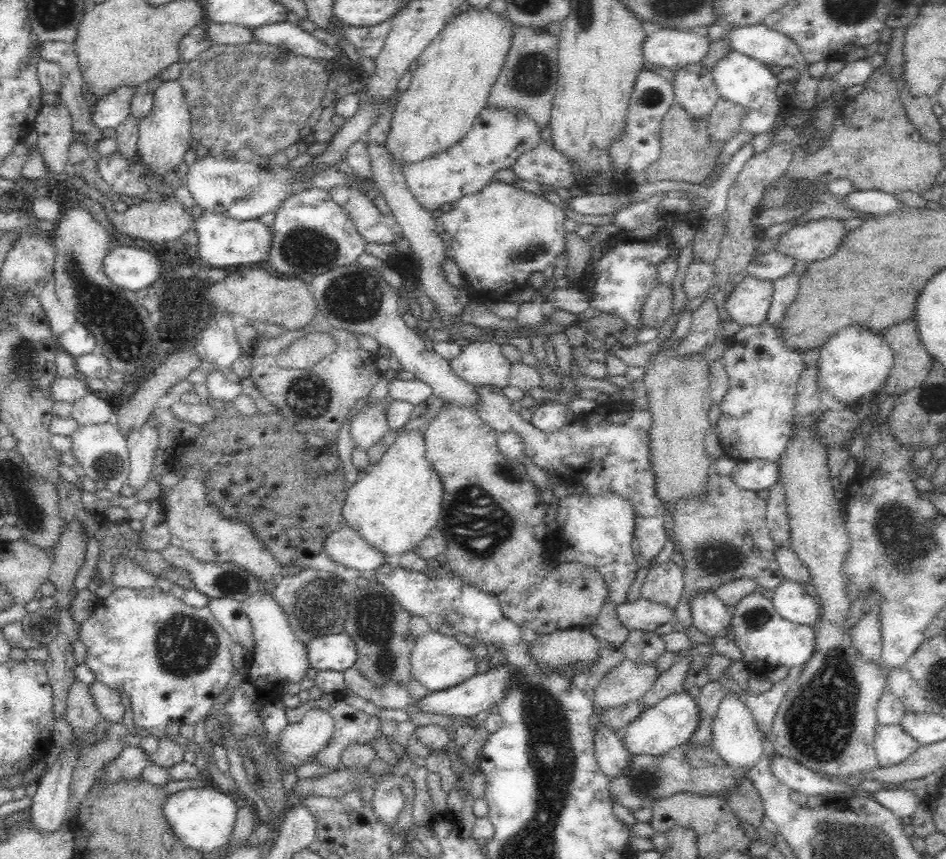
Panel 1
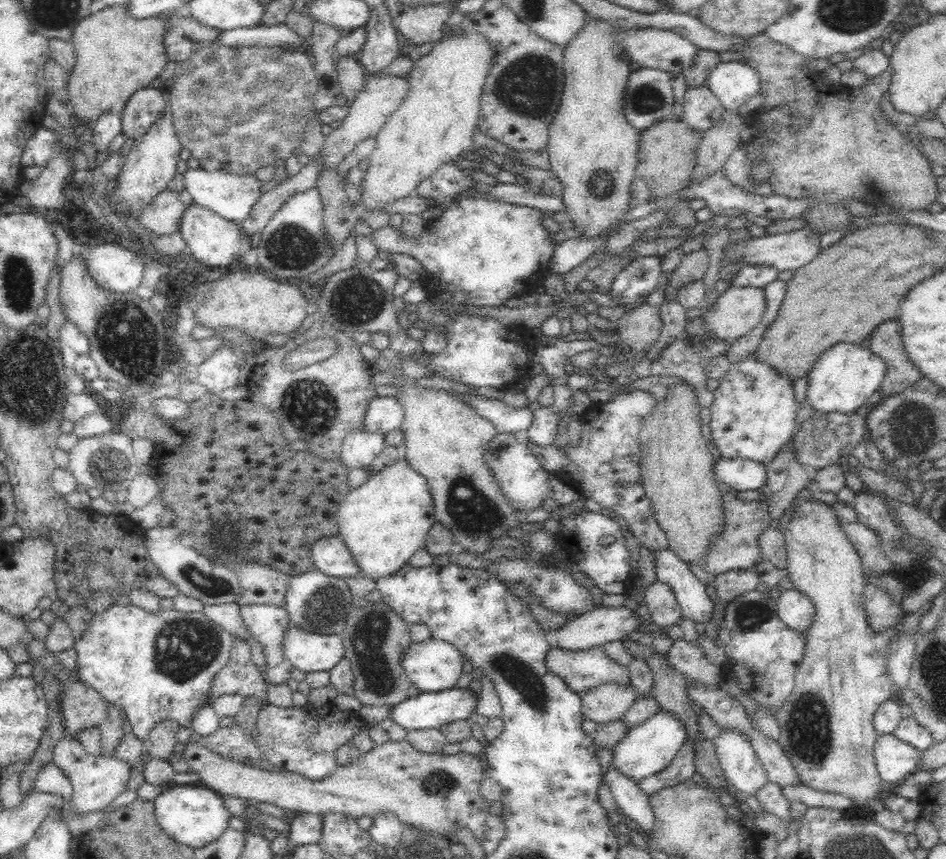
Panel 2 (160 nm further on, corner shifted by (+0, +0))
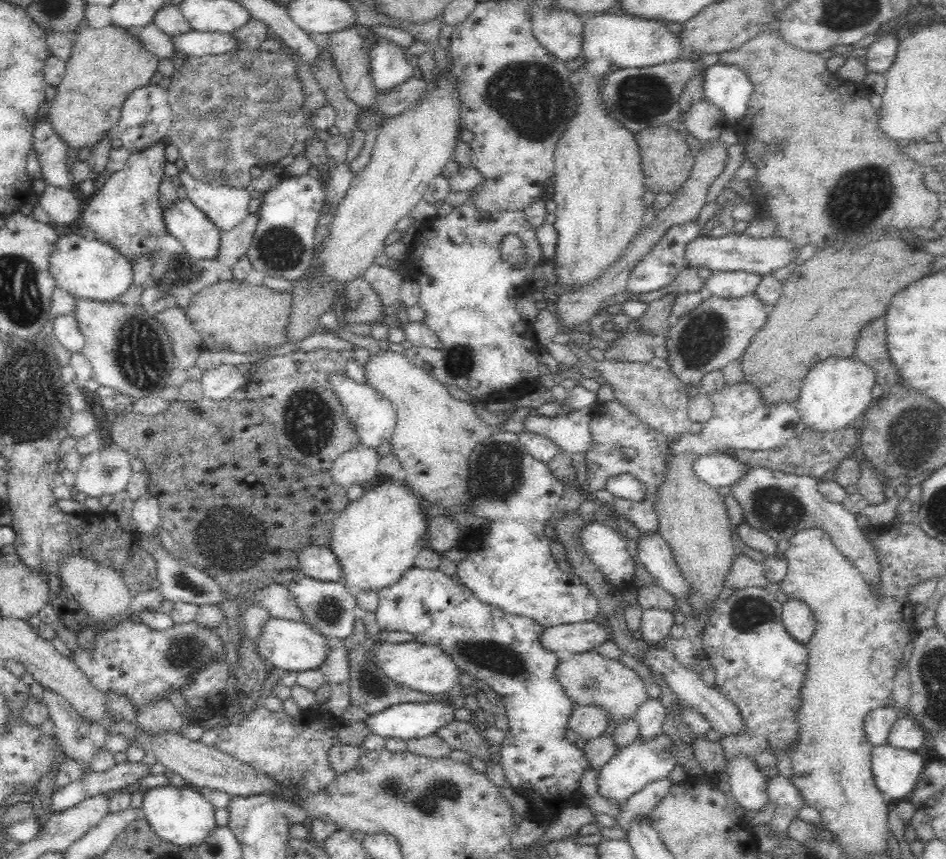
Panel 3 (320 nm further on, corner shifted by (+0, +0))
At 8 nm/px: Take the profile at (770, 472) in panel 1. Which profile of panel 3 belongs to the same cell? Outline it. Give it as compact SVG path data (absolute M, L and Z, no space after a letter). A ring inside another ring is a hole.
M724 453L697 455L692 462L692 471L696 477L714 489L730 487L741 480L747 472L746 468L747 465Z

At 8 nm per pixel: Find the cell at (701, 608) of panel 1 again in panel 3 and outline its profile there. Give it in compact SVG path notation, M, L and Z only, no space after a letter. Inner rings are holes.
M640 532L637 540L638 560L652 574L655 582L676 598L688 598L688 583L684 581L671 548L664 537L656 532Z

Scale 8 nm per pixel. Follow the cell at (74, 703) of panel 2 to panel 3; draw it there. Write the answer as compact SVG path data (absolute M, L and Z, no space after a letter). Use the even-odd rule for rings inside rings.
M49 688L43 690L43 703L54 721L52 733L61 742L65 756L74 759L84 775L90 772L92 757L105 746L104 727L82 719L68 701Z

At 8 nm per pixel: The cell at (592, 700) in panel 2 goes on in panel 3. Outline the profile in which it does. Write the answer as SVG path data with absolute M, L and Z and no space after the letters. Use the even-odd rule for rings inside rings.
M575 705L566 725L576 732L579 738L589 741L604 734L607 724L606 711L592 705Z

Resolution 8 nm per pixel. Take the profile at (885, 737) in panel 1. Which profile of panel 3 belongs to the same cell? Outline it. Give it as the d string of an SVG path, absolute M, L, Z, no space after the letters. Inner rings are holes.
M887 742L872 749L872 776L886 800L904 800L915 789L923 768L924 758L917 751L894 748Z

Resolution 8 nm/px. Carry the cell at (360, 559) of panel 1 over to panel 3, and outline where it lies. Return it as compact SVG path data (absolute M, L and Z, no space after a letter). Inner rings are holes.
M312 545L304 548L296 558L298 570L304 576L324 582L340 581L340 563L327 545Z

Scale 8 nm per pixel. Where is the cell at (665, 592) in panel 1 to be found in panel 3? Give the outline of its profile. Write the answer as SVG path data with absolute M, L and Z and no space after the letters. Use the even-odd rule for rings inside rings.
M652 607L643 609L641 616L640 632L642 640L649 646L655 646L657 642L669 636L675 623L672 611Z

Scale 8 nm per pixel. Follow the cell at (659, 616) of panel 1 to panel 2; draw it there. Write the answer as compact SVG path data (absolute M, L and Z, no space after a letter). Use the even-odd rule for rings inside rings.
M596 607L590 612L572 617L567 624L556 630L556 637L560 649L583 651L595 646L605 645L607 642L622 641L632 631L642 629L640 617L628 607Z

